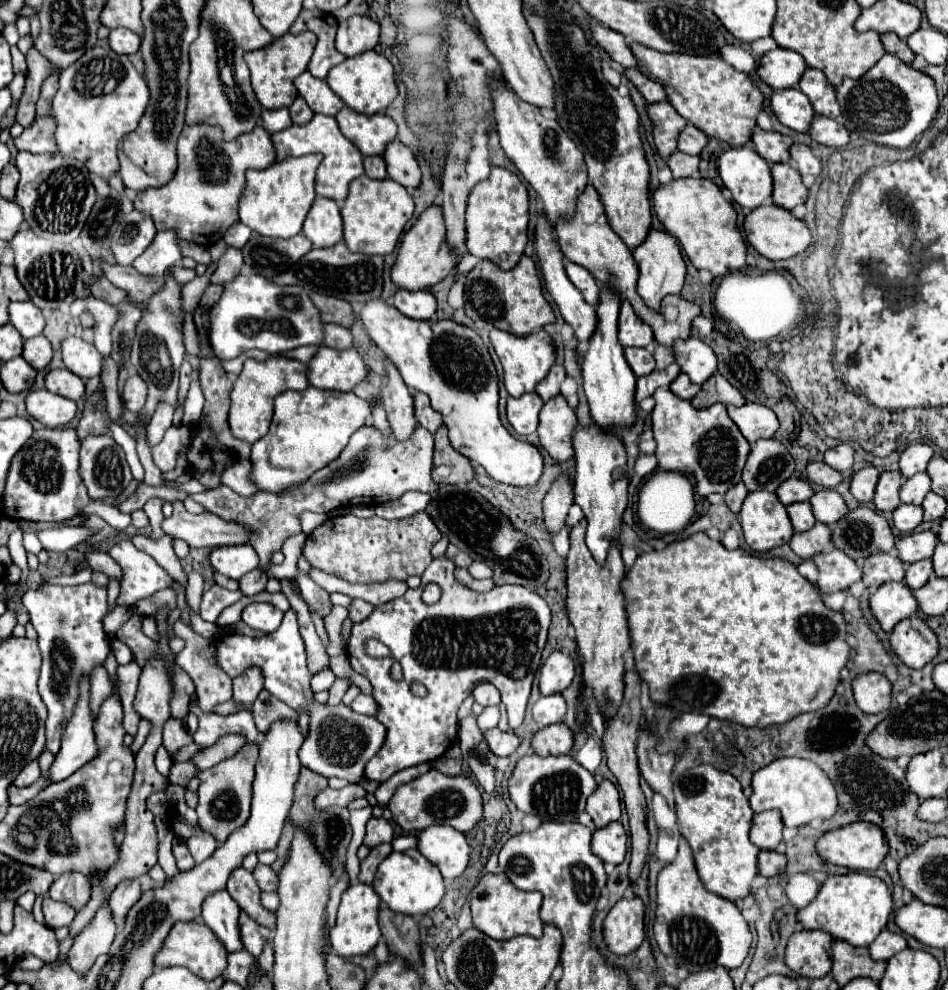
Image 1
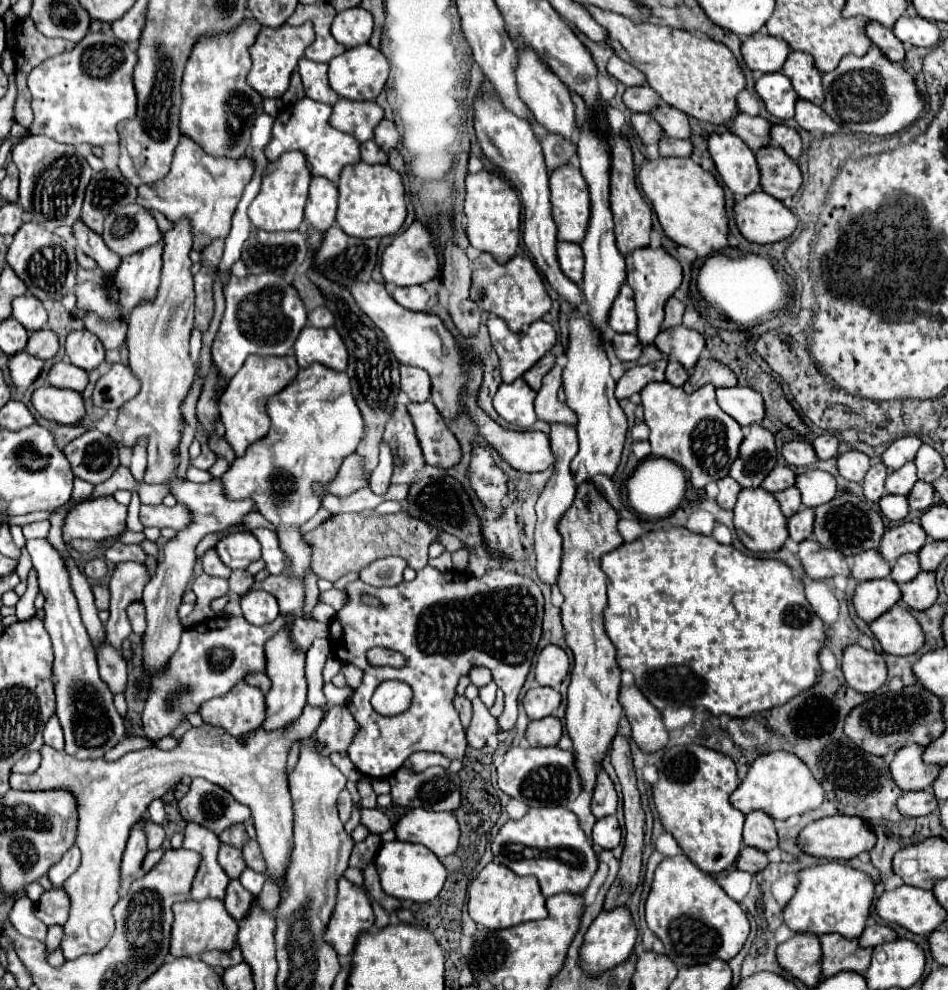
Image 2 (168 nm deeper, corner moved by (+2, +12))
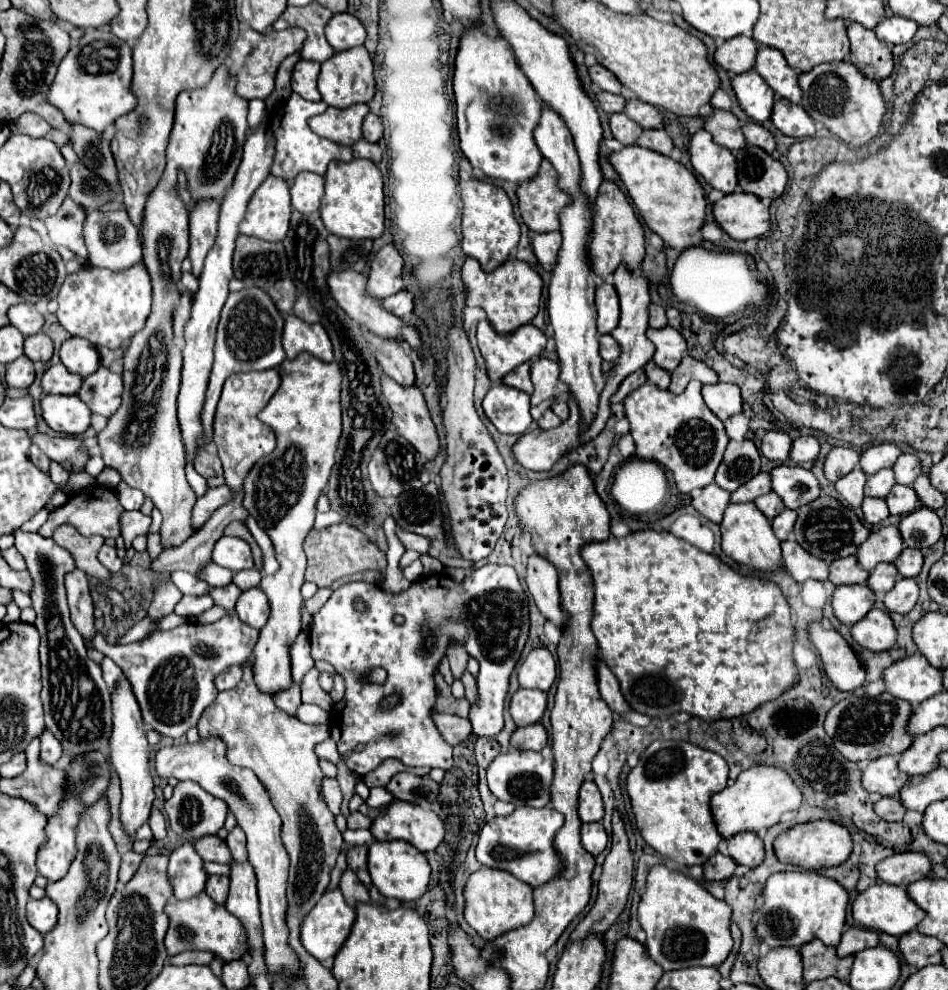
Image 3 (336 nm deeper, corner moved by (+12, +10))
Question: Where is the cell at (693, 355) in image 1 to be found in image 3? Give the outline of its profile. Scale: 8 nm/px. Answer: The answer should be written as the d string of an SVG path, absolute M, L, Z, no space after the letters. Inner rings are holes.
M665 326L663 330L649 328L647 338L655 346L653 362L659 364L661 368L665 368L667 372L673 372L677 368L677 364L681 362L683 354L687 352L687 342L681 336L681 332L671 326Z

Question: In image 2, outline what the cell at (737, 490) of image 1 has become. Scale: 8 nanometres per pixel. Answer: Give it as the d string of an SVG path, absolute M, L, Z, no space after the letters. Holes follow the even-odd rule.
M723 478L717 482L719 486L719 494L717 494L717 504L723 508L723 510L733 510L735 502L737 502L737 494L741 492L741 486L733 480L733 478Z

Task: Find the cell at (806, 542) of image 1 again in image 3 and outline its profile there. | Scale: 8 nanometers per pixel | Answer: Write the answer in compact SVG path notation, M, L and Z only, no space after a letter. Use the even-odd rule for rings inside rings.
M783 510L779 516L775 516L775 518L771 520L773 532L775 532L775 536L777 536L781 542L787 540L787 538L791 538L795 520L797 520L797 512L795 512L795 510Z

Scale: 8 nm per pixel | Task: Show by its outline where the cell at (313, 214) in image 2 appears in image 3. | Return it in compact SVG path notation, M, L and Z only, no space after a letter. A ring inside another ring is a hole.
M301 172L291 182L291 200L293 208L303 214L313 214L319 210L325 194L323 176L315 176L313 172Z

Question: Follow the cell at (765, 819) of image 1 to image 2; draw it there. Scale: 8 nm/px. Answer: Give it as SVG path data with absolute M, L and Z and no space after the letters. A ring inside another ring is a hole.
M751 812L745 818L743 842L761 852L773 850L777 846L777 832L773 826L773 818L769 818L765 812Z

